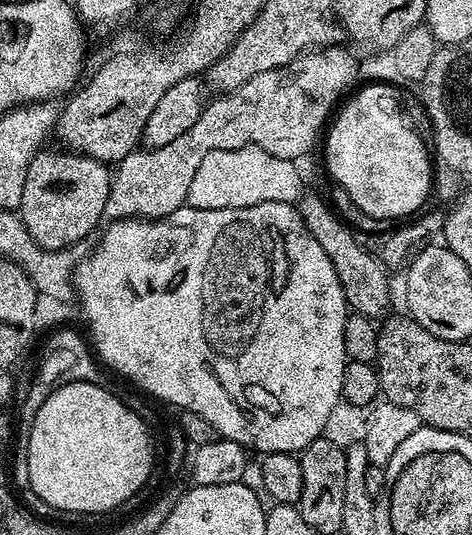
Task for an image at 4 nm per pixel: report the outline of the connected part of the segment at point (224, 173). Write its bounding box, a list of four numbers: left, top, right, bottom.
[187,148,303,210]

